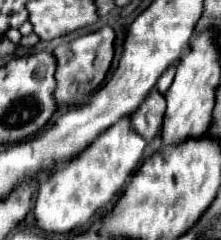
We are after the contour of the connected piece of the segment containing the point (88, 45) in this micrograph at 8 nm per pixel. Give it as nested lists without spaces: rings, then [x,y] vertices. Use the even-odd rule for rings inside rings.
[[[102,27],[96,33],[84,35],[76,41],[64,43],[60,47],[54,49],[54,57],[56,57],[56,89],[52,93],[56,105],[80,105],[88,99],[88,95],[98,89],[98,85],[104,81],[106,71],[112,63],[114,57],[114,29],[112,27]]]

